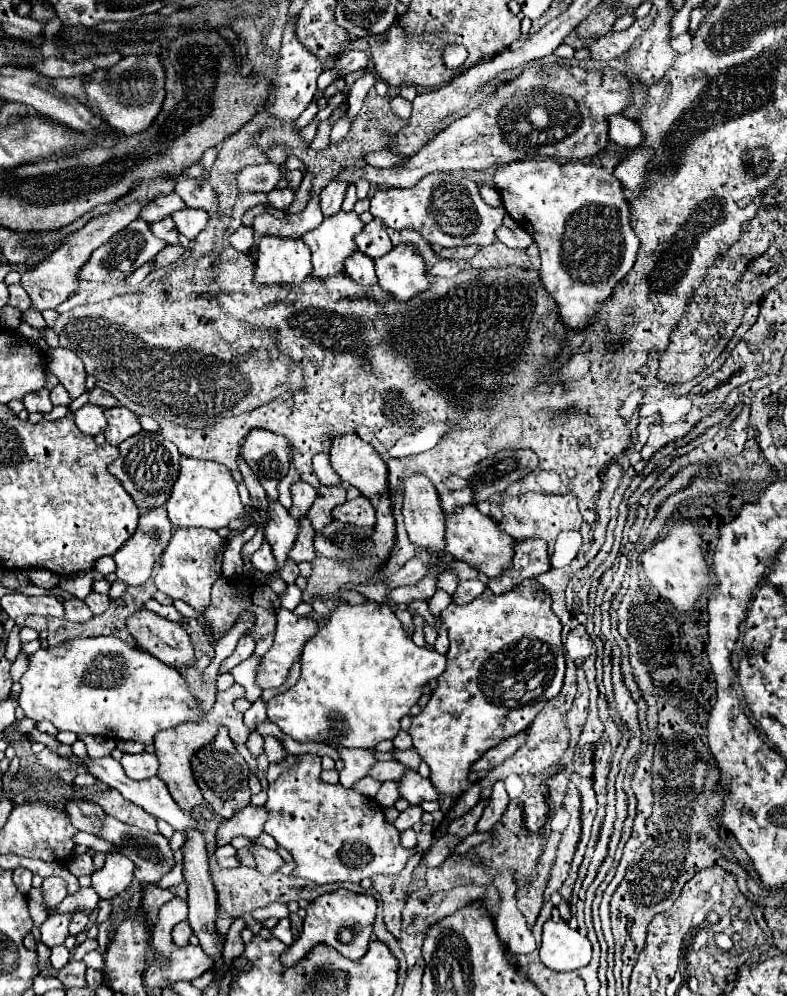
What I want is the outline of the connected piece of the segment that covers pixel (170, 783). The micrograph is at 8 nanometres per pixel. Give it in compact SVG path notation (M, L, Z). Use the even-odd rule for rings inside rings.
M233 684L229 690L217 692L215 708L207 712L203 722L199 722L199 724L183 724L183 726L177 726L177 728L171 728L171 730L165 730L165 732L157 734L157 738L155 738L155 754L159 758L157 778L161 778L167 784L171 796L175 798L175 802L183 810L193 810L193 808L203 804L201 790L199 790L199 786L197 786L197 782L193 778L191 760L193 760L193 754L197 754L197 750L201 750L201 746L207 746L209 742L213 742L213 738L217 736L219 726L225 726L229 730L229 738L235 744L245 744L247 742L251 730L249 730L249 726L245 726L243 714L237 712L235 706L233 706L233 702L243 698L243 696L245 696L245 690L239 684Z

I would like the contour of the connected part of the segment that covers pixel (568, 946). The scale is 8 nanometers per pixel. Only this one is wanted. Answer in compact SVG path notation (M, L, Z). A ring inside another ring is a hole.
M549 920L543 926L543 944L539 948L539 956L541 956L541 962L555 972L573 972L573 970L579 970L589 964L591 942L587 940L587 936L581 936L577 930L569 928L567 922Z

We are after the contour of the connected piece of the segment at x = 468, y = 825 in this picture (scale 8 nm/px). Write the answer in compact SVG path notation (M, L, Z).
M481 800L473 810L465 812L461 818L455 818L449 824L447 832L453 834L453 836L457 836L457 838L465 838L465 836L473 834L475 832L475 824L479 822L479 818L481 818L481 814L483 814L483 810L485 810L487 804L489 804L489 800Z

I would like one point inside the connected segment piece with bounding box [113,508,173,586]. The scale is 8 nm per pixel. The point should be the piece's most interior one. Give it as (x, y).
(135, 561)

